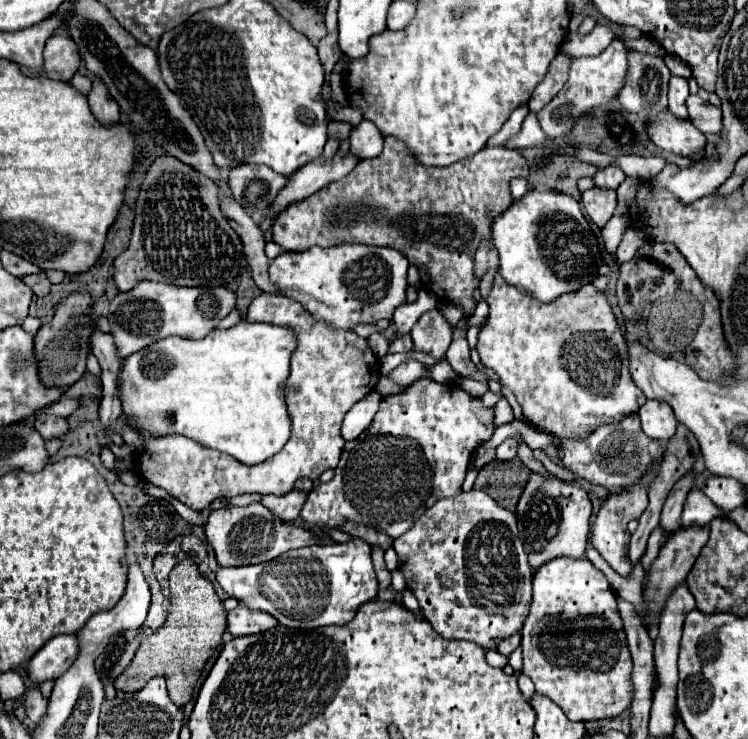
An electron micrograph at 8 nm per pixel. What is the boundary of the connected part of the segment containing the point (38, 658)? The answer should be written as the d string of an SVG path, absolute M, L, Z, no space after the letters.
M56 635L52 637L28 663L28 677L32 683L40 685L46 679L58 679L76 659L78 639L76 635Z

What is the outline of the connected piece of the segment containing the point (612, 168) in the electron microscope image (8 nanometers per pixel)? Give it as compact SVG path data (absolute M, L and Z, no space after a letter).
M608 165L604 169L598 169L592 179L594 179L596 187L602 187L602 189L618 189L618 185L626 179L626 175L624 175L624 171L618 165Z

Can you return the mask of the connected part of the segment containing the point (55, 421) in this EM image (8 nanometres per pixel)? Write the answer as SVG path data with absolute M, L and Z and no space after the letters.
M38 413L34 427L40 431L40 435L44 439L52 439L52 437L62 437L68 431L68 421L56 415L46 415L46 413Z

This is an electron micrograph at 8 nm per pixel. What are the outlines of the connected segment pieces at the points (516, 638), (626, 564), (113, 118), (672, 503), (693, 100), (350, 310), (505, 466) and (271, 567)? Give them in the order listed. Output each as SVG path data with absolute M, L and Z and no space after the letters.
M514 633L510 639L504 639L504 641L498 645L498 651L508 657L508 655L520 645L520 639L522 639L522 635L520 635L520 633Z
M648 473L638 485L632 485L628 491L620 493L620 495L612 495L606 501L602 501L600 513L596 517L596 523L592 527L592 543L594 547L600 551L600 555L606 559L606 563L622 577L630 577L634 565L628 559L628 543L630 543L630 533L628 533L628 523L632 519L638 519L644 509L648 507L648 483L654 475Z
M94 79L92 91L88 93L90 109L92 109L94 117L96 117L100 123L104 123L104 125L118 123L118 119L120 119L118 103L114 103L114 99L110 99L108 93L110 93L110 91L106 91L106 85L102 83L102 79Z
M688 473L670 491L670 495L664 503L662 515L660 515L660 529L666 535L672 535L682 527L682 505L684 505L684 499L686 499L692 483L694 483L694 473Z
M690 95L686 99L688 117L694 123L694 127L702 133L720 133L722 129L722 113L718 107L704 103L698 95Z
M342 243L328 249L312 247L310 251L302 251L302 253L282 253L274 261L270 261L268 273L272 283L276 283L282 289L282 295L300 301L316 319L324 319L330 327L336 329L352 329L360 321L374 325L380 319L388 319L388 321L392 319L394 309L406 303L406 287L408 287L406 271L408 271L408 259L396 249Z
M510 459L510 463L492 461L478 473L474 489L486 491L500 507L516 513L522 487L526 487L526 479L530 479L530 469L524 467L520 459Z
M358 537L346 543L292 549L278 559L260 565L220 567L216 581L228 597L242 601L252 607L252 611L270 613L280 625L290 629L346 625L354 619L360 605L378 595L372 547Z

